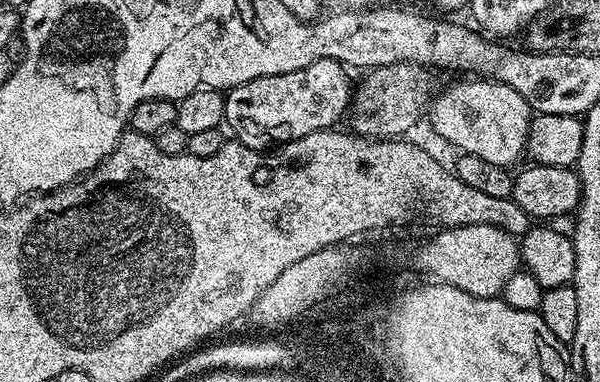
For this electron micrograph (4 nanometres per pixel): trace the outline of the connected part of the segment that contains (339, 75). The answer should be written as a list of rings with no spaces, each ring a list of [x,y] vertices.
[[[319,60],[307,68],[299,68],[299,72],[283,72],[279,76],[259,76],[259,80],[247,80],[247,84],[239,84],[225,94],[226,127],[233,129],[232,137],[247,148],[261,152],[264,146],[272,142],[284,144],[298,142],[303,136],[320,130],[331,130],[338,125],[341,117],[346,117],[351,105],[351,84],[346,67],[335,60]]]

